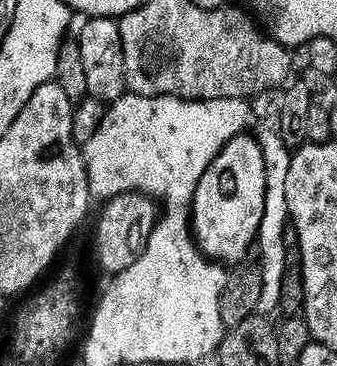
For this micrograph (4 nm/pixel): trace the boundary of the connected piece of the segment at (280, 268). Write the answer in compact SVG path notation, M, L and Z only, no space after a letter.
M271 128L271 130L258 131L257 137L260 146L263 147L265 168L267 169L265 215L262 217L257 239L257 248L261 250L259 262L263 268L261 304L259 305L258 313L263 316L271 316L279 310L281 284L284 282L285 264L287 263L284 234L285 228L291 222L291 209L289 208L289 200L285 196L285 184L289 180L289 168L291 167L293 150L292 147L285 145L278 129Z

